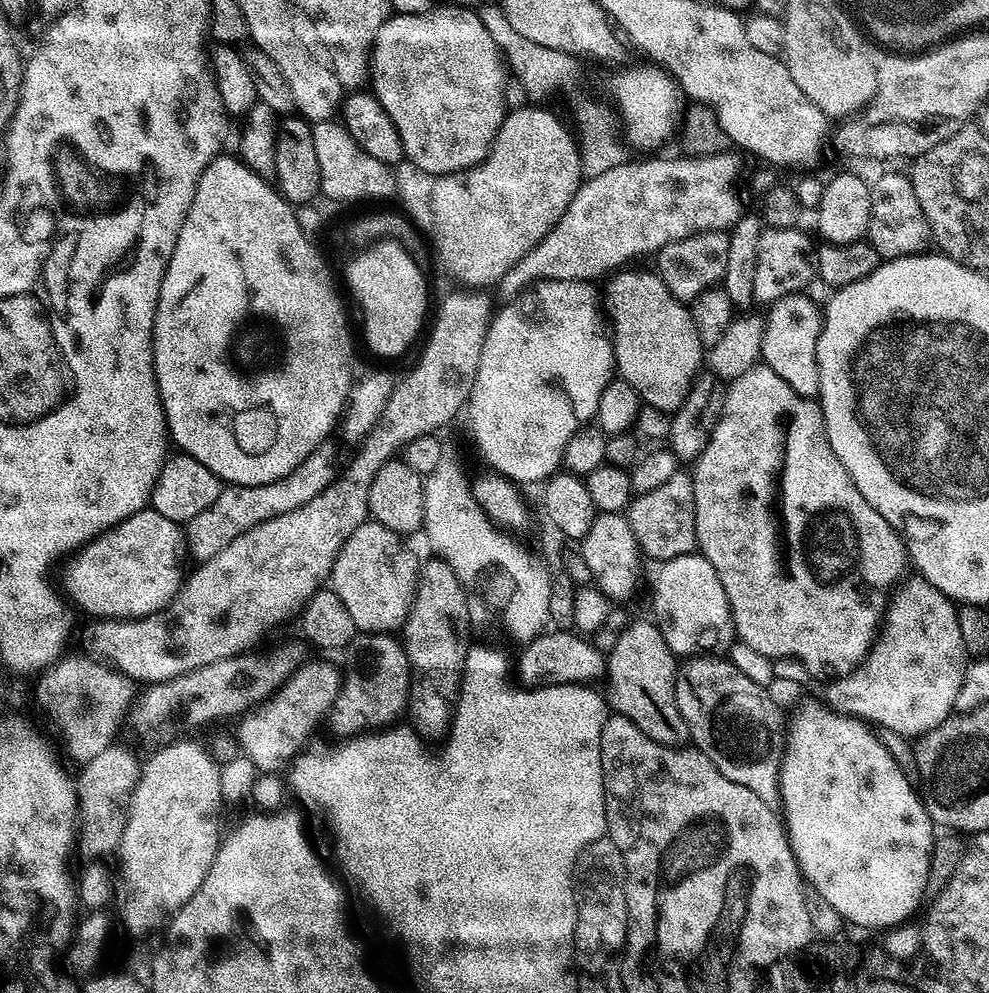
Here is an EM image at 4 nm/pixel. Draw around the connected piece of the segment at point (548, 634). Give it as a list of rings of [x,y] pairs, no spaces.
[[[545,630],[539,636],[527,641],[520,652],[520,661],[515,661],[514,672],[520,675],[519,683],[528,688],[539,688],[550,684],[582,684],[587,685],[589,682],[596,680],[605,675],[606,656],[605,653],[596,649],[589,639],[583,635],[577,634],[572,630]]]

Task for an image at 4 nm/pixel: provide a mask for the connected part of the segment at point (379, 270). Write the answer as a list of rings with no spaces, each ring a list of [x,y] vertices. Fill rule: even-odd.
[[[377,240],[355,254],[357,256],[348,264],[348,288],[364,319],[364,340],[369,350],[380,356],[400,356],[415,342],[424,324],[424,311],[428,308],[428,288],[420,277],[417,257],[397,240]]]

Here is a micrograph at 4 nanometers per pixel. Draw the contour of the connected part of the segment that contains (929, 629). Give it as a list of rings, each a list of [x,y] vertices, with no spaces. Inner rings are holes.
[[[916,574],[913,577],[913,580],[905,579],[893,591],[878,635],[863,662],[849,676],[833,679],[829,683],[832,685],[824,692],[828,706],[836,712],[857,716],[873,725],[881,724],[883,731],[893,731],[907,738],[919,738],[953,715],[958,686],[962,686],[966,667],[962,630],[958,630],[957,605],[923,576]]]

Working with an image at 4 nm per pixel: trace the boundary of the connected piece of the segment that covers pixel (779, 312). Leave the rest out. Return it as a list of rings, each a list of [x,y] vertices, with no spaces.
[[[808,294],[783,296],[767,309],[768,316],[763,317],[764,333],[761,334],[760,355],[794,394],[805,398],[816,398],[820,394],[820,375],[816,351],[822,327],[822,308],[808,297]]]

